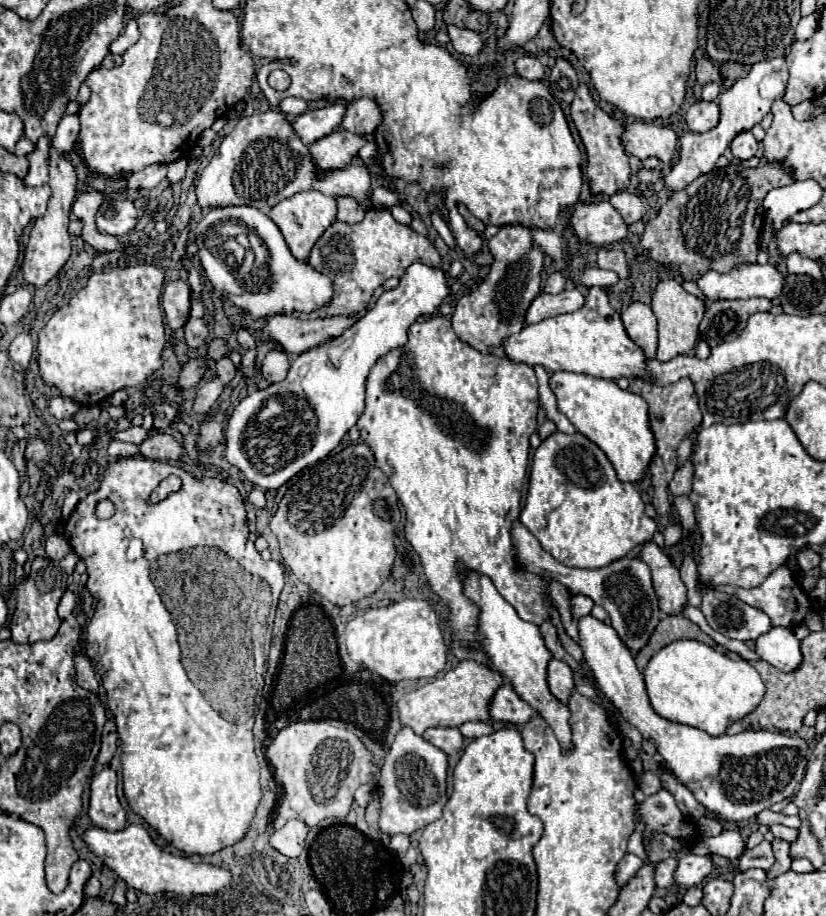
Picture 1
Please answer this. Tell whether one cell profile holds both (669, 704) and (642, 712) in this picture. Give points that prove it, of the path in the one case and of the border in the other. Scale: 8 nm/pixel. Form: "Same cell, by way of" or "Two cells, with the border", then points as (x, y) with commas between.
Two cells, with the border (642, 673), (651, 706), (661, 718), (700, 728), (711, 734), (711, 736), (720, 736), (726, 733)

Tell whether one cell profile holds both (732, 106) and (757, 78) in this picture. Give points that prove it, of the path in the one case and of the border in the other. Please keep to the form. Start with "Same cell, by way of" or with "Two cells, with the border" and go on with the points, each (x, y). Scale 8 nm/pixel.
Same cell, by way of (742, 91)

